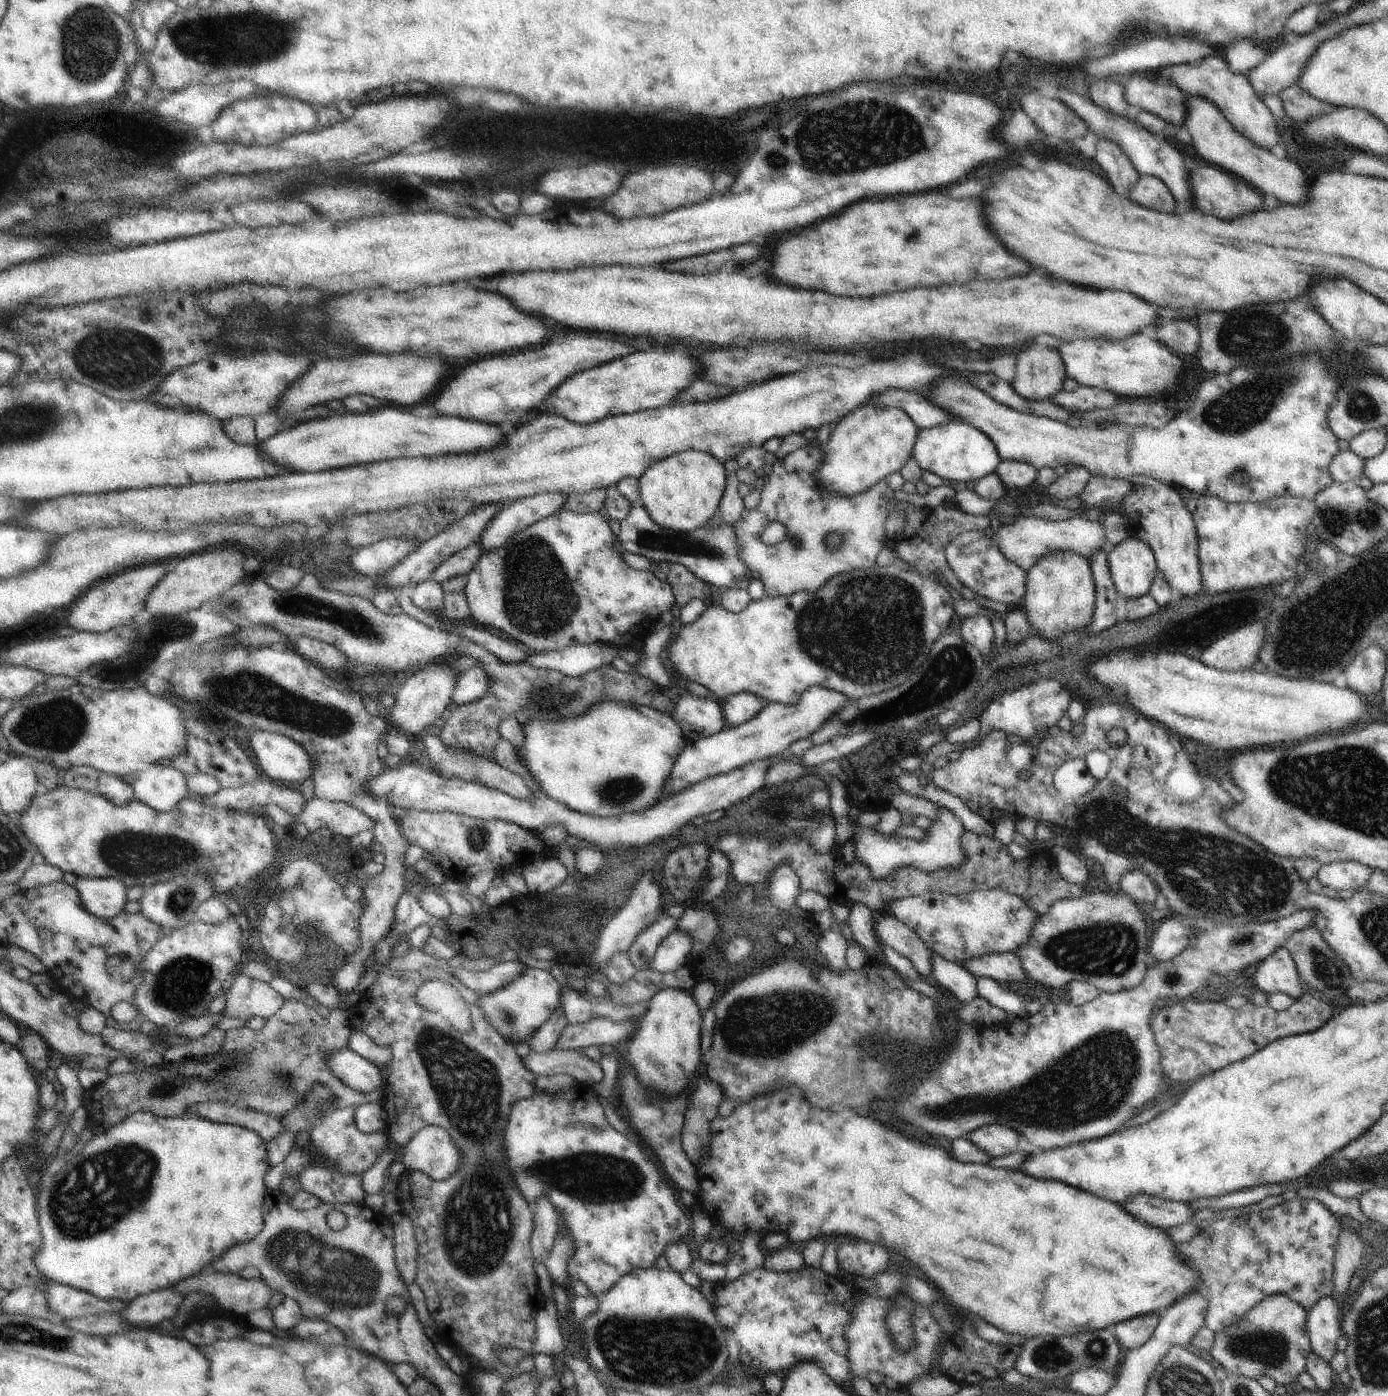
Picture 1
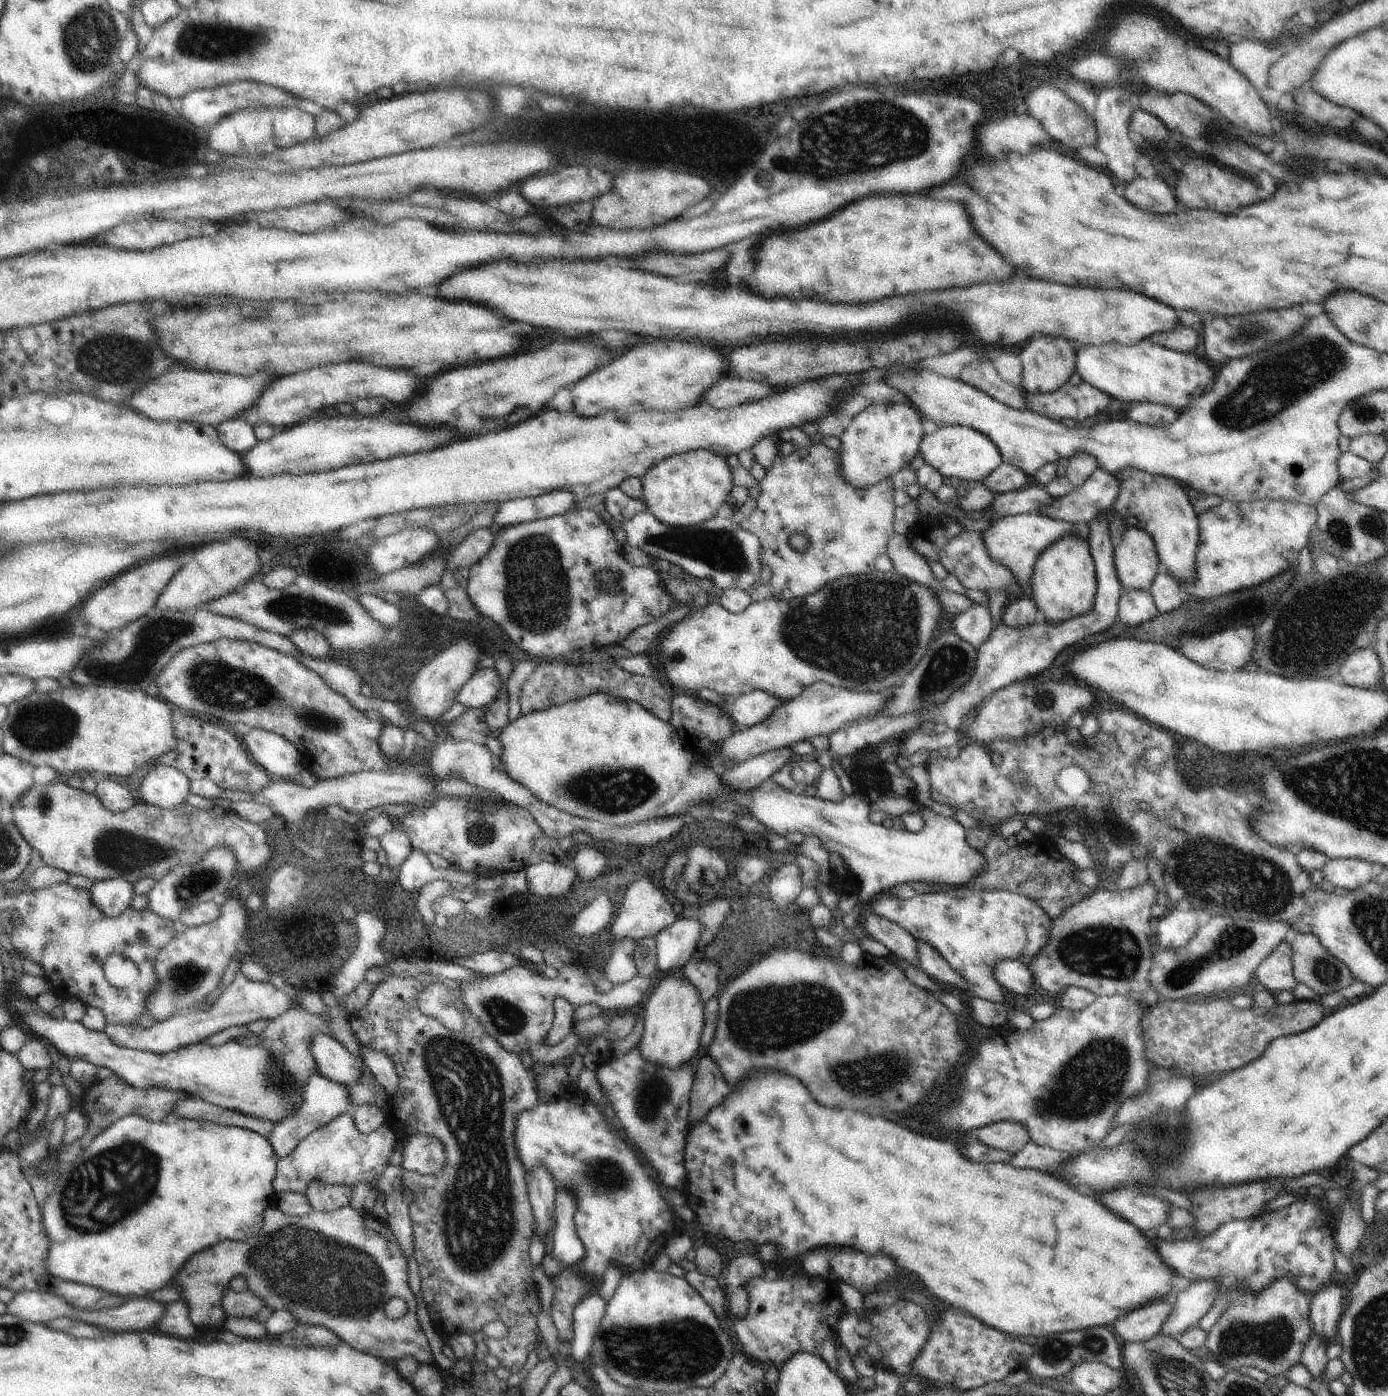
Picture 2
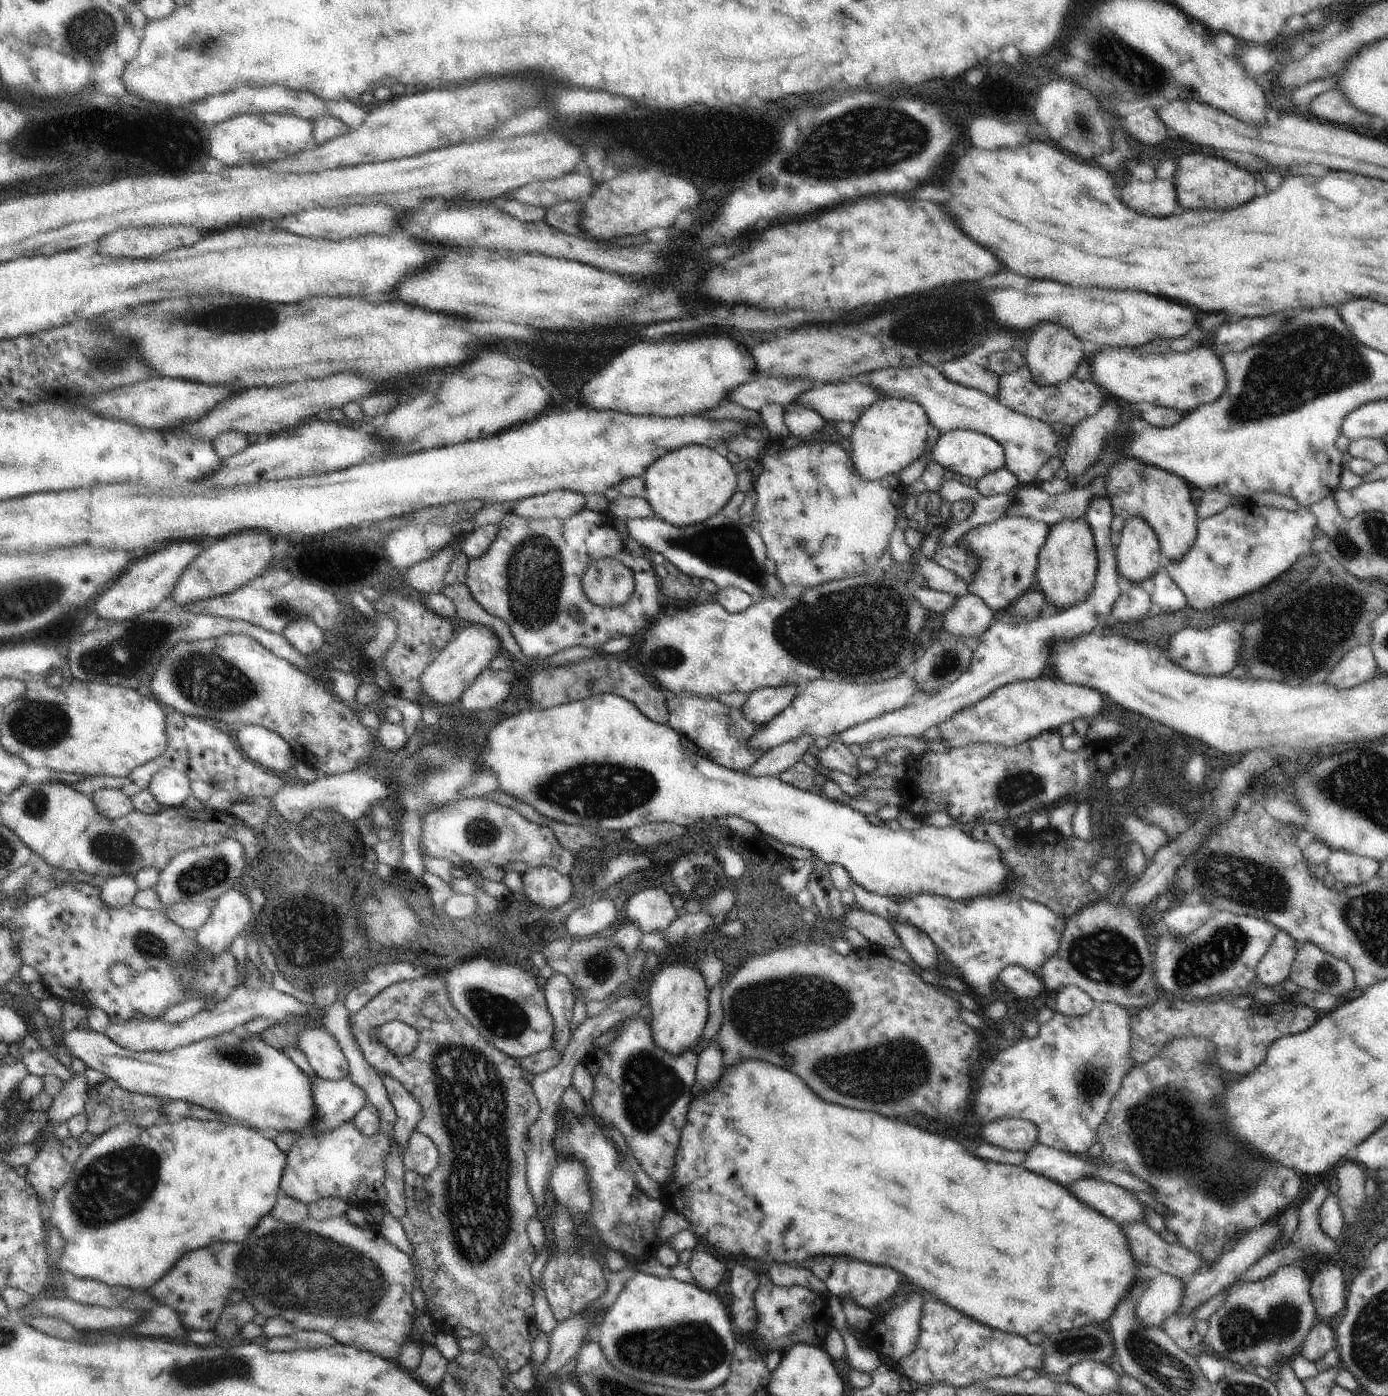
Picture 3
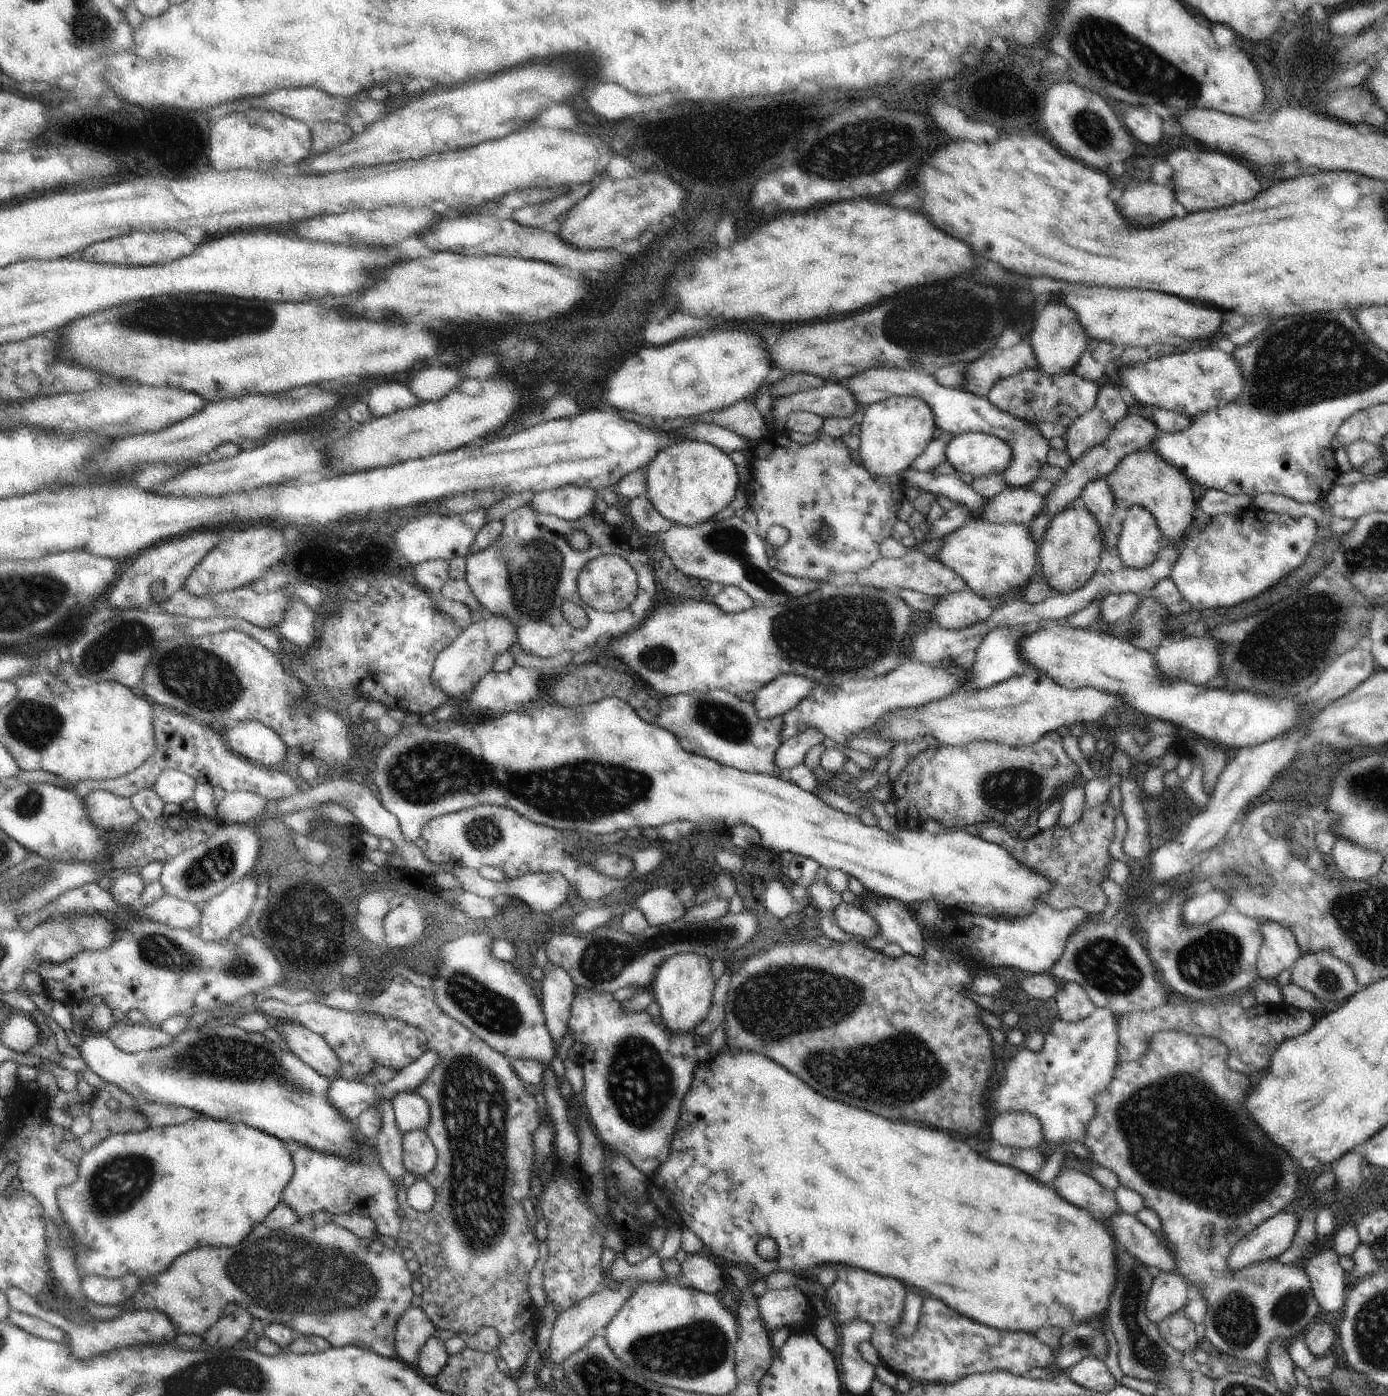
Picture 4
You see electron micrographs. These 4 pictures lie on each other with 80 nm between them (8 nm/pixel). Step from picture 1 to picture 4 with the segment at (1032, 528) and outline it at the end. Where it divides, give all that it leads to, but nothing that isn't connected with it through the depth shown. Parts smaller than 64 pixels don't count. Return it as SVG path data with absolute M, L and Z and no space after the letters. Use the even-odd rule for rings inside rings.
M970 516L960 528L945 535L935 560L960 575L978 596L992 600L1028 582L1038 547L1025 524L995 525Z

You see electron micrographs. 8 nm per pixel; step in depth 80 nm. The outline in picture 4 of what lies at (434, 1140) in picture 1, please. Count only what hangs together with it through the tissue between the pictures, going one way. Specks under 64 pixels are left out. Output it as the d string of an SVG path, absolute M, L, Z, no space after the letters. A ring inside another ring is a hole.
M414 1129L403 1138L403 1165L418 1178L426 1176L436 1164L437 1150L426 1131Z

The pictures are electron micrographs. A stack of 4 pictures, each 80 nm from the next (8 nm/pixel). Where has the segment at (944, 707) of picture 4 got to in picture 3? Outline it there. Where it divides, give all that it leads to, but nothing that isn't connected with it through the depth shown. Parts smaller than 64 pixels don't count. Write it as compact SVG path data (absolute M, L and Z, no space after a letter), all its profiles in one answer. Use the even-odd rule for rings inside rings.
M1050 672L1035 679L1008 683L997 688L975 705L966 707L943 723L937 724L941 746L963 747L974 743L994 743L1017 747L1046 731L1056 731L1060 726L1076 719L1092 721L1102 717L1102 693L1080 685L1064 684Z

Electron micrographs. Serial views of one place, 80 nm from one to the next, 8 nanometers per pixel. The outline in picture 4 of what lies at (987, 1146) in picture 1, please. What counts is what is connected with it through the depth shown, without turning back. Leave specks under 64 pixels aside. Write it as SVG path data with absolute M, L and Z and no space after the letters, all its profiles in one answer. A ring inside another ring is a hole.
M1028 1111L1000 1113L989 1120L992 1138L998 1140L1000 1145L1014 1148L1034 1148L1044 1140L1043 1128L1040 1119Z

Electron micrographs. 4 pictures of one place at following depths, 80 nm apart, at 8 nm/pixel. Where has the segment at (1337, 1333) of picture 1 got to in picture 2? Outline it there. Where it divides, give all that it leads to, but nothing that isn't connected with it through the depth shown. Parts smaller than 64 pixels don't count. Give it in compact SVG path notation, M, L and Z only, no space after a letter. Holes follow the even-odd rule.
M1328 1283L1313 1292L1309 1312L1313 1333L1330 1339L1337 1333L1343 1315L1342 1293L1338 1283Z

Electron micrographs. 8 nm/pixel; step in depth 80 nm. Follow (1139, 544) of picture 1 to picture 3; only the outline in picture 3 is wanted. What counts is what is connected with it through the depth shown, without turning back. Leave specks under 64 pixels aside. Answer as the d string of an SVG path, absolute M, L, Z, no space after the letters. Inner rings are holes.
M1140 517L1125 522L1118 548L1117 570L1130 581L1148 587L1162 558L1161 546L1152 526Z

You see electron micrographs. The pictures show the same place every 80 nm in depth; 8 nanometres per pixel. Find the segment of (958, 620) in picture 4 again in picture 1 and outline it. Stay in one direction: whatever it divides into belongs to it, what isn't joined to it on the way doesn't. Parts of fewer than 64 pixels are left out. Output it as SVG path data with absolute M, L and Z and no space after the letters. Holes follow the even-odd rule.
M975 614L962 619L960 635L984 655L992 648L995 630L988 615Z

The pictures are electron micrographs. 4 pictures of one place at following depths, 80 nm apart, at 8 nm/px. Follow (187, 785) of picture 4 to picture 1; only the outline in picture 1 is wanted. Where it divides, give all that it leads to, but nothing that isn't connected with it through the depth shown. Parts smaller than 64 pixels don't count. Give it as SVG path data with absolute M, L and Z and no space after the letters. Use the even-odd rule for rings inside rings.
M165 762L142 771L132 786L134 800L160 812L170 812L181 800L191 797L185 774Z

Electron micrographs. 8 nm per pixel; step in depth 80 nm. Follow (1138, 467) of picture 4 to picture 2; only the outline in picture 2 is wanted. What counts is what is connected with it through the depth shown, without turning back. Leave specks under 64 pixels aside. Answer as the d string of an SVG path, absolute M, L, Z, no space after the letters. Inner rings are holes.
M1132 467L1113 475L1119 484L1119 493L1112 505L1112 510L1118 513L1125 523L1144 527L1152 535L1160 562L1168 566L1177 582L1193 581L1196 574L1195 560L1200 536L1199 522L1184 488L1175 478L1153 475Z

